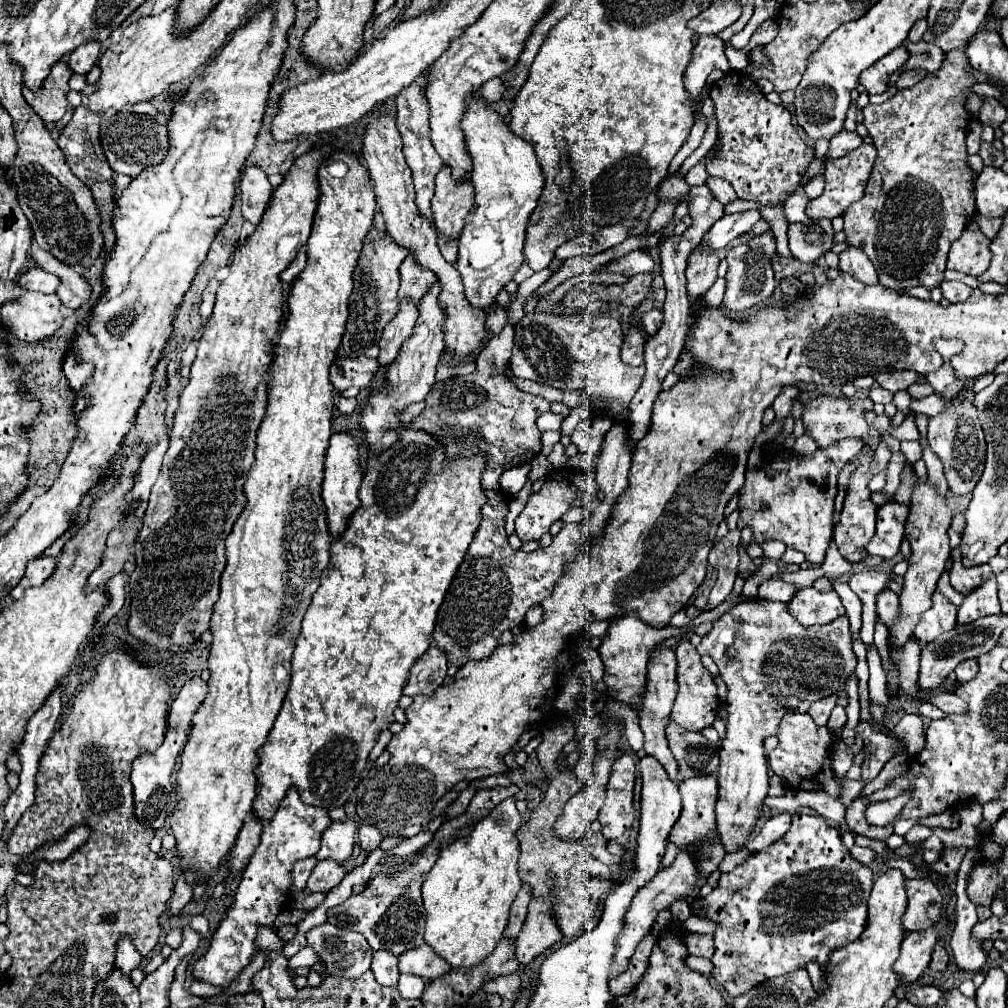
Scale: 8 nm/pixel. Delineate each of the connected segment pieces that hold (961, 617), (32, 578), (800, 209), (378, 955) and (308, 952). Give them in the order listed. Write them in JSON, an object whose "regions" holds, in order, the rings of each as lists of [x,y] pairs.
{"regions":[[[[987,580],[981,588],[971,592],[957,612],[957,624],[969,624],[975,622],[981,616],[999,614],[999,600],[997,600],[997,584],[995,580]]],[[[39,556],[35,558],[27,570],[25,570],[25,576],[21,578],[21,582],[15,586],[15,590],[11,592],[11,598],[13,600],[19,600],[25,592],[27,586],[39,586],[43,584],[53,572],[55,572],[55,566],[57,566],[57,560],[55,558],[49,558],[49,556]]],[[[805,174],[803,178],[801,178],[801,184],[799,184],[799,188],[795,190],[795,194],[785,202],[785,216],[787,216],[787,220],[789,222],[803,222],[803,224],[811,224],[811,220],[805,213],[806,207],[810,199],[803,190],[803,186],[805,186],[809,180],[811,180],[811,174]]],[[[375,952],[371,962],[371,972],[379,986],[397,986],[399,970],[397,970],[397,958],[389,952]]],[[[305,946],[305,948],[301,948],[291,960],[289,960],[289,968],[299,968],[299,966],[313,966],[313,964],[317,964],[319,962],[319,958],[317,958],[317,954],[315,954],[315,950],[311,948],[311,946]]]]}

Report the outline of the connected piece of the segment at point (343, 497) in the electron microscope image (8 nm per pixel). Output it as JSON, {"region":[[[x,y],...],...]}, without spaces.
{"region":[[[339,432],[331,436],[329,448],[327,448],[327,460],[325,460],[325,476],[323,476],[323,492],[321,498],[325,502],[327,512],[327,526],[333,540],[341,538],[351,514],[359,508],[359,486],[361,486],[361,468],[359,468],[359,446],[355,444],[353,436],[349,432]]]}

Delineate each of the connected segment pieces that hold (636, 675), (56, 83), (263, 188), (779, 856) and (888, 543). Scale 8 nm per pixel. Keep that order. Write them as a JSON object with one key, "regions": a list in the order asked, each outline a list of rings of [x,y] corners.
{"regions":[[[[625,616],[619,620],[611,620],[611,628],[607,632],[607,636],[601,640],[601,660],[605,666],[605,676],[603,682],[609,688],[609,696],[613,700],[623,700],[627,704],[633,706],[635,714],[641,712],[641,708],[635,708],[637,702],[643,700],[645,694],[645,680],[647,680],[647,662],[649,662],[649,648],[663,642],[669,636],[679,636],[685,628],[647,628],[647,624],[643,624],[639,618],[635,616]]],[[[59,62],[51,70],[51,76],[43,82],[43,90],[33,94],[29,88],[23,88],[23,98],[41,116],[45,124],[61,120],[63,114],[67,112],[67,92],[69,92],[67,80],[71,76],[73,72],[67,66],[67,62]]],[[[247,166],[241,176],[241,212],[245,220],[257,224],[271,200],[273,188],[267,180],[267,174],[259,166]]],[[[793,814],[791,828],[781,840],[761,852],[749,854],[735,870],[721,874],[717,888],[707,898],[693,900],[695,910],[705,910],[707,918],[717,922],[715,954],[711,958],[713,978],[731,998],[735,998],[767,978],[805,966],[809,960],[817,960],[823,968],[833,950],[861,936],[867,922],[867,900],[871,888],[871,868],[851,858],[849,850],[841,842],[839,830],[827,826],[821,816]]],[[[887,502],[879,506],[877,510],[877,526],[875,536],[865,544],[865,552],[871,556],[881,556],[885,560],[891,560],[901,546],[901,540],[905,536],[905,520],[909,514],[909,506]]]]}

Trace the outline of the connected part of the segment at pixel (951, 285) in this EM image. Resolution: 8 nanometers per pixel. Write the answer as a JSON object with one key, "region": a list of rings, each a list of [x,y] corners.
{"region":[[[943,280],[941,284],[939,284],[939,288],[941,288],[941,292],[943,292],[943,298],[947,298],[949,302],[965,302],[969,296],[971,296],[971,288],[967,286],[967,284],[963,284],[963,282],[947,282],[947,280]]]}

